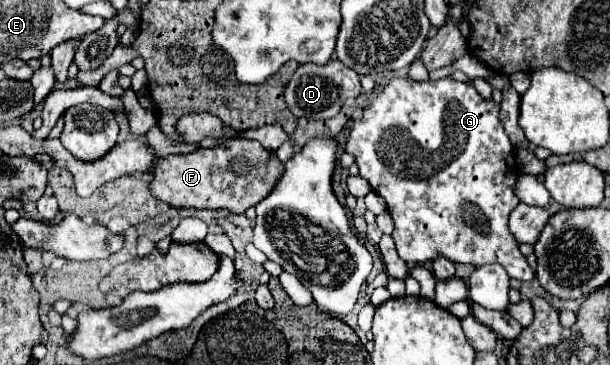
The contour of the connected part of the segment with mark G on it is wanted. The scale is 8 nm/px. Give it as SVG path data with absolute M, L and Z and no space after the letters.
M394 78L390 84L376 96L376 100L364 108L362 120L356 120L352 124L350 138L346 142L346 152L350 152L356 158L356 164L360 166L360 176L368 180L374 192L378 192L386 204L388 212L396 224L392 238L396 242L396 250L404 262L412 264L424 264L436 258L436 254L444 254L452 262L462 262L462 264L472 264L472 266L484 266L484 264L502 264L504 270L508 272L510 278L522 280L522 282L532 282L536 278L536 272L528 266L526 258L518 250L516 240L512 238L508 230L508 216L510 212L520 204L518 196L514 194L514 182L516 182L516 160L514 160L514 146L510 138L506 136L504 128L500 126L500 106L494 100L484 100L476 88L470 82L456 82L452 78L442 78L442 80L426 80L426 82L414 82L410 78Z

